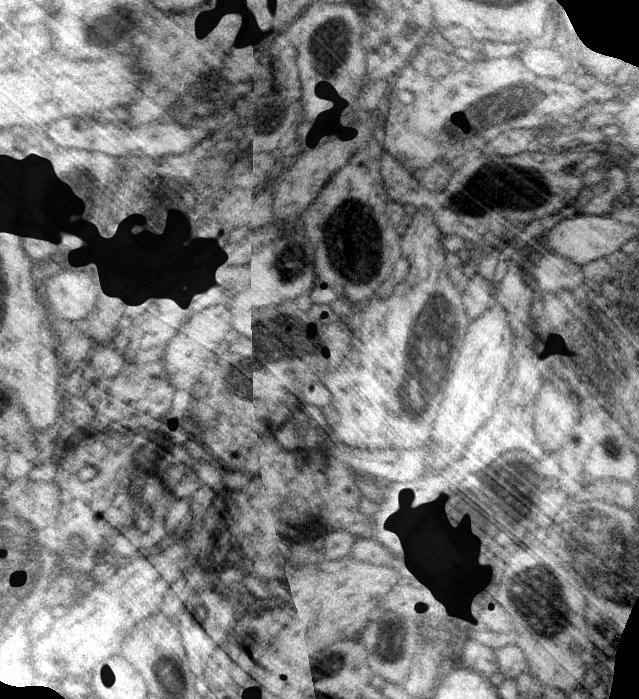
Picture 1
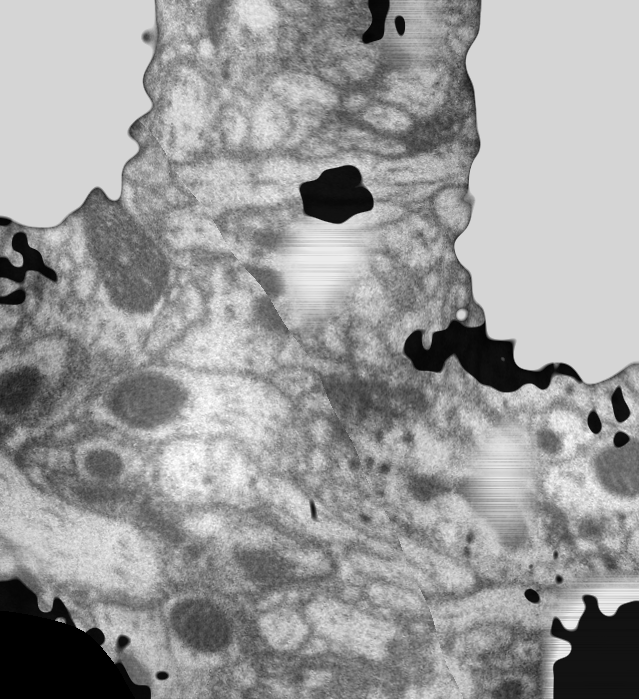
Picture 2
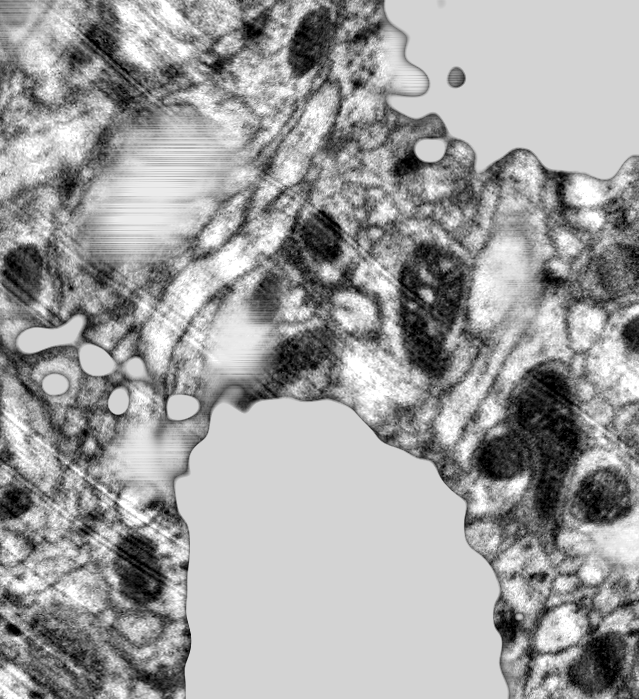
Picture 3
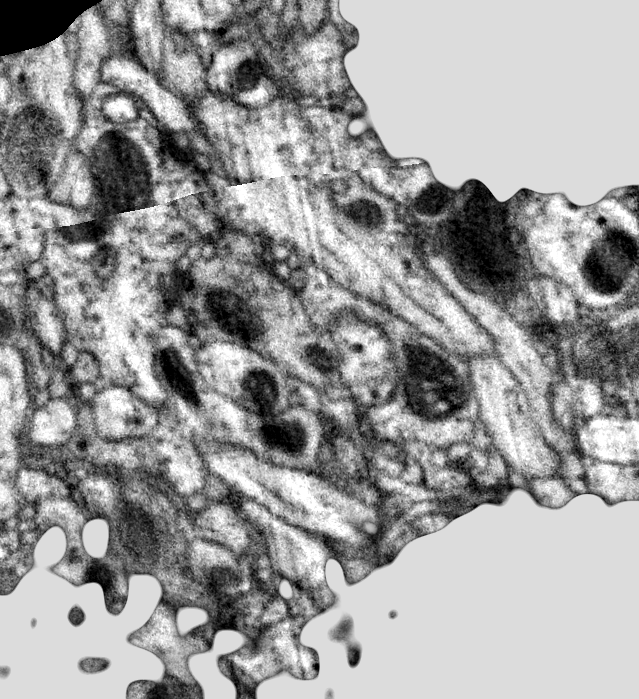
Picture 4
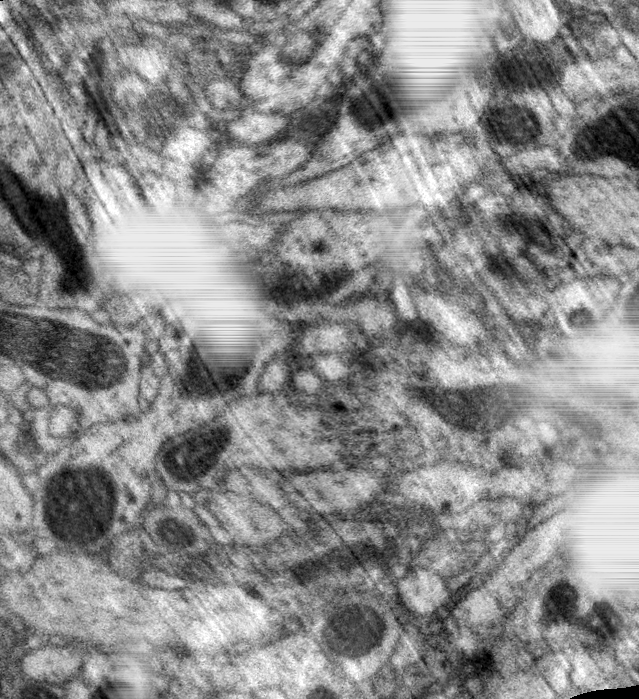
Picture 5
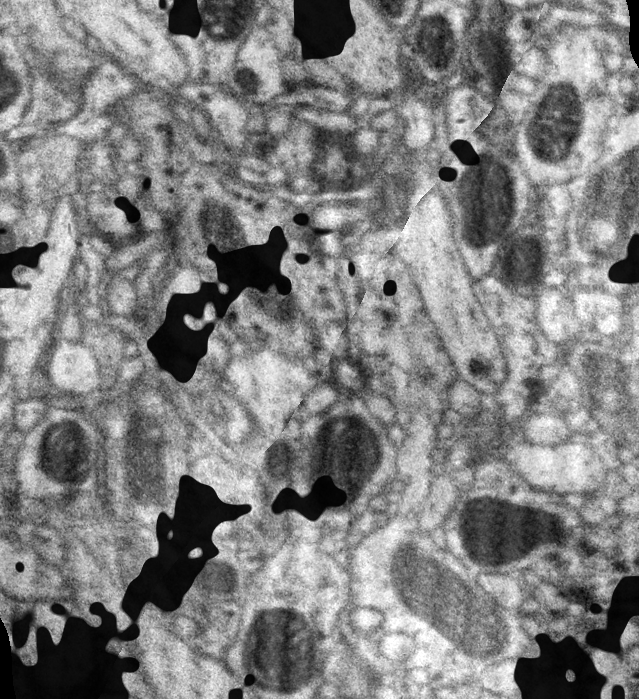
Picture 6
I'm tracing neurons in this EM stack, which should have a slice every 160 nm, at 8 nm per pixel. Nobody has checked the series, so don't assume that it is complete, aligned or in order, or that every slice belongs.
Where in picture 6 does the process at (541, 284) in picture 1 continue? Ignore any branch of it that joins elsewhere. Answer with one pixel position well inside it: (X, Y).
(551, 429)

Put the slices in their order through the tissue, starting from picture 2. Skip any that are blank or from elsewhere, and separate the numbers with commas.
2, 5, 6, 1, 3, 4

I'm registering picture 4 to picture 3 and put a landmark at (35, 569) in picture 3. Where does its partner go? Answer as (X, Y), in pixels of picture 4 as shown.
(30, 220)

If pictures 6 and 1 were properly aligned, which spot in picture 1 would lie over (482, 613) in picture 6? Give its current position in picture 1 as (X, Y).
(516, 116)

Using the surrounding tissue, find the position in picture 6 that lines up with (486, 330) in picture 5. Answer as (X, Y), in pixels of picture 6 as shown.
(274, 179)

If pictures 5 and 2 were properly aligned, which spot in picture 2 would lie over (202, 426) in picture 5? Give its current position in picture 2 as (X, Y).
(207, 378)

